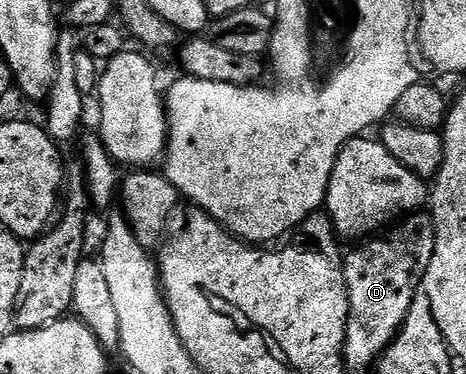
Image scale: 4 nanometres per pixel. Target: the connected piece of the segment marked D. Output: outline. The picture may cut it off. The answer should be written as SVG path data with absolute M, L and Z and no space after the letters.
M415 211L403 216L400 224L402 226L391 233L383 232L373 239L355 244L358 246L345 254L342 270L346 289L350 293L350 308L354 310L354 321L398 321L398 317L406 317L412 307L414 293L428 271L428 263L434 254L434 219L429 212Z

